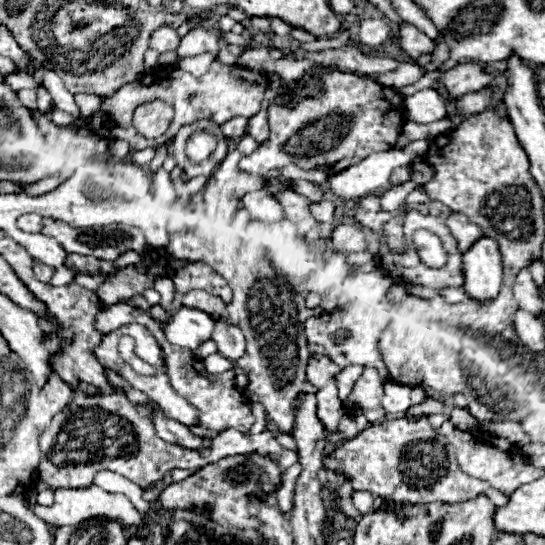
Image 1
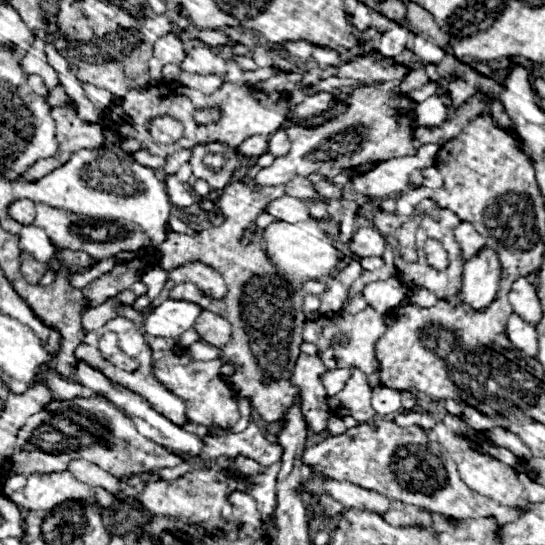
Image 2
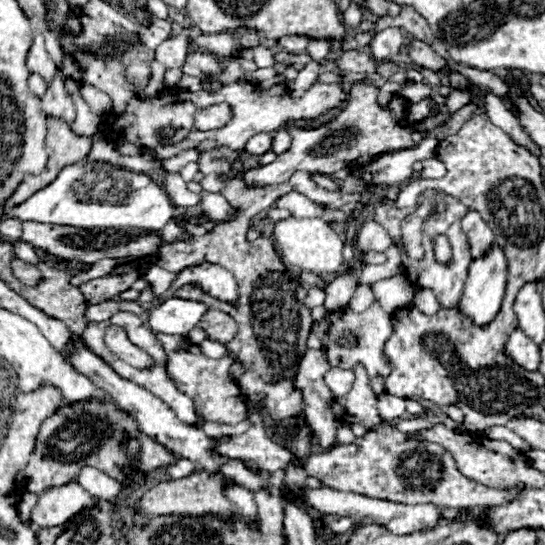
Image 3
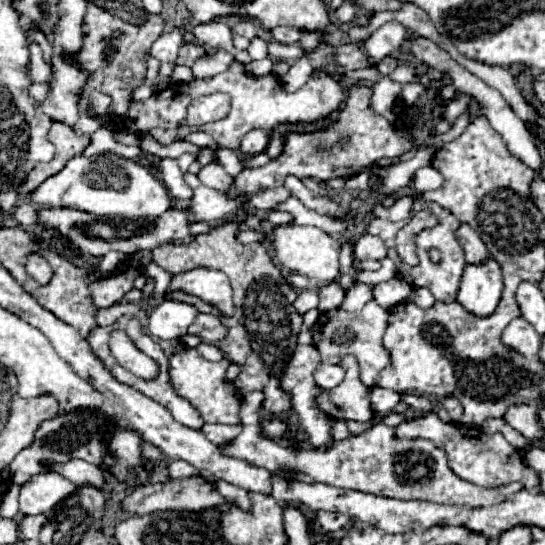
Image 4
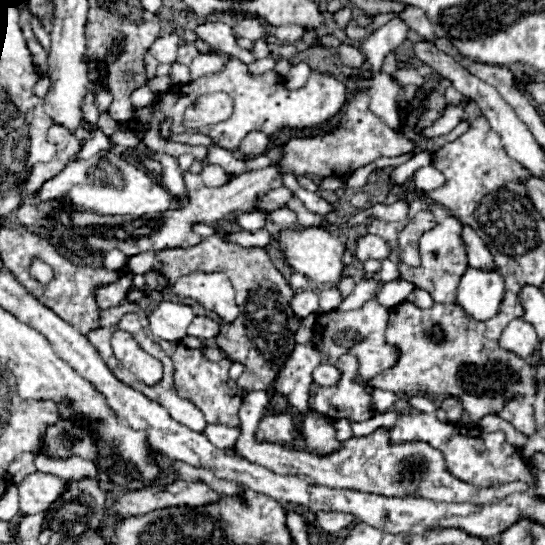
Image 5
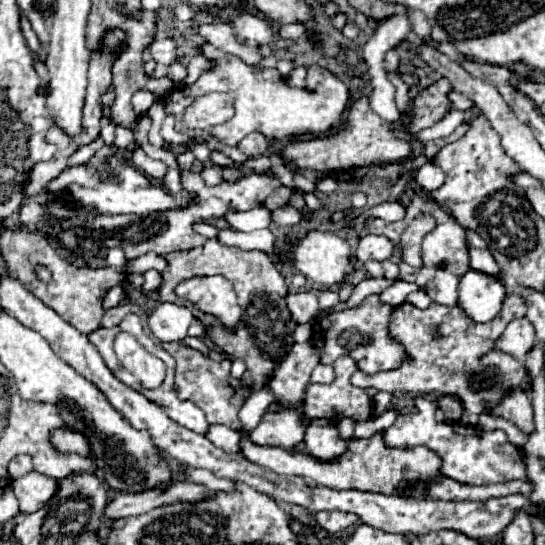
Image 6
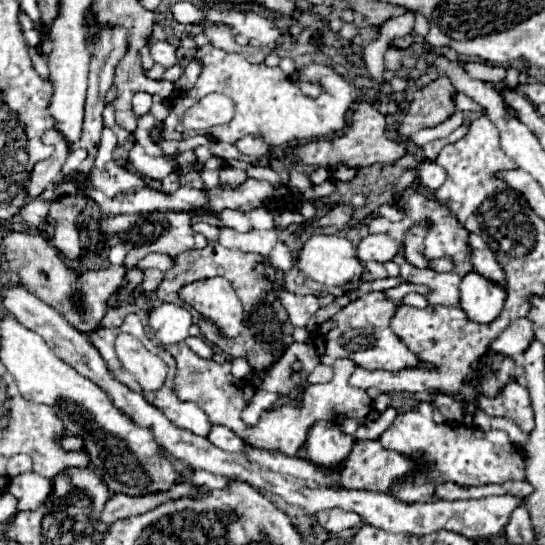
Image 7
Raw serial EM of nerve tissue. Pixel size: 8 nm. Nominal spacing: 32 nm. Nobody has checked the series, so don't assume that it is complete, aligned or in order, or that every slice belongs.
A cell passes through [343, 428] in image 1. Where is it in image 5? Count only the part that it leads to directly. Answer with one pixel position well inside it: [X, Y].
[342, 428]

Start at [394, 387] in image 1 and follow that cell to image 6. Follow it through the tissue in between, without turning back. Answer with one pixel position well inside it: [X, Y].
[381, 402]

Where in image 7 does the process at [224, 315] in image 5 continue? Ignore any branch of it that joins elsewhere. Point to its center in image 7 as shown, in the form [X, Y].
[215, 298]

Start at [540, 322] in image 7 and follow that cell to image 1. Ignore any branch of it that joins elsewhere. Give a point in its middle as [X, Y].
[524, 289]

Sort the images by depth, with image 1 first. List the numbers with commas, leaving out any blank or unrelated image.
1, 2, 3, 4, 5, 6, 7

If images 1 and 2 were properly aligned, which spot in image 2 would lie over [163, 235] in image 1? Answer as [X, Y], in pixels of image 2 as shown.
[159, 232]

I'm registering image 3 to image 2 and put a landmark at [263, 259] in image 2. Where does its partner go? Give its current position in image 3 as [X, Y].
[271, 253]

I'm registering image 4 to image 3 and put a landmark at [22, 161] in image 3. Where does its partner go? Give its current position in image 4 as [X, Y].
[30, 151]

